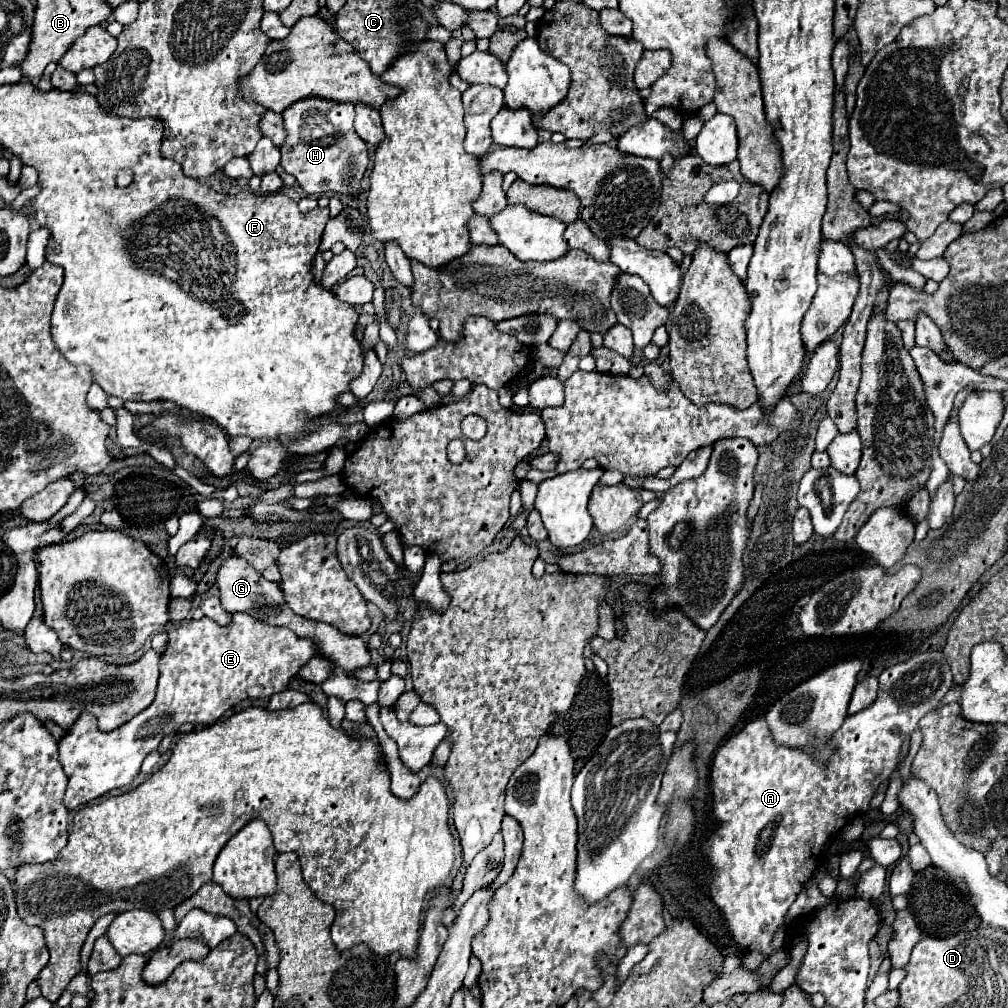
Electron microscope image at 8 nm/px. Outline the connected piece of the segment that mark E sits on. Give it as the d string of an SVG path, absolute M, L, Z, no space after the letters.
M236 612L228 626L220 626L210 618L188 620L168 630L168 646L166 652L160 656L160 682L156 690L154 702L134 716L130 722L122 724L114 732L100 732L96 726L96 718L90 712L84 712L72 730L58 742L60 764L68 776L68 788L64 794L64 804L68 810L88 804L102 794L124 788L132 784L132 780L140 772L140 764L144 758L156 750L164 736L174 732L182 724L196 724L208 726L214 724L226 710L236 706L244 698L270 698L276 692L284 692L288 682L300 672L300 668L316 654L316 646L308 638L298 638L288 628L266 628L266 624L254 620L248 614Z

